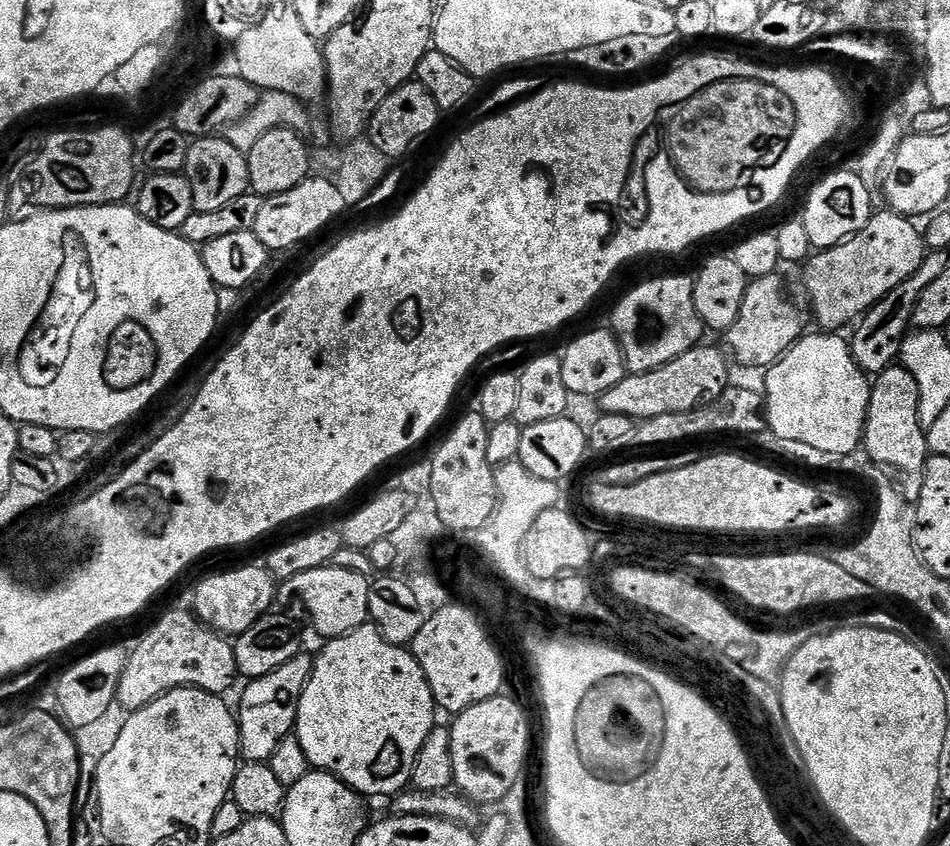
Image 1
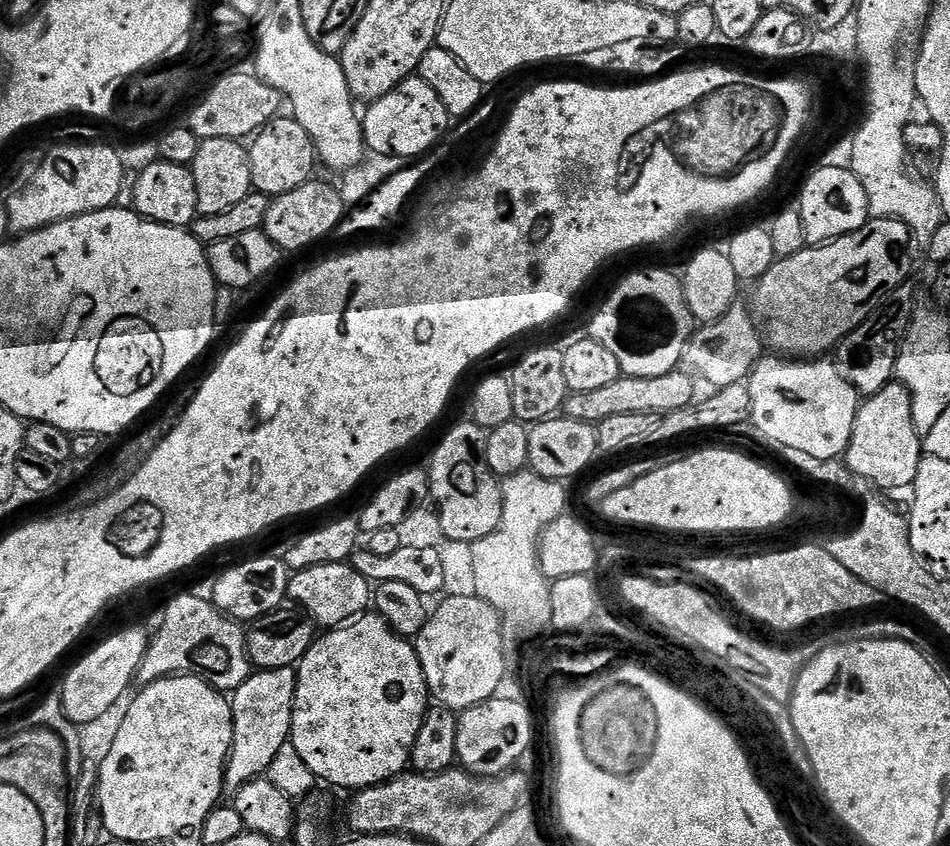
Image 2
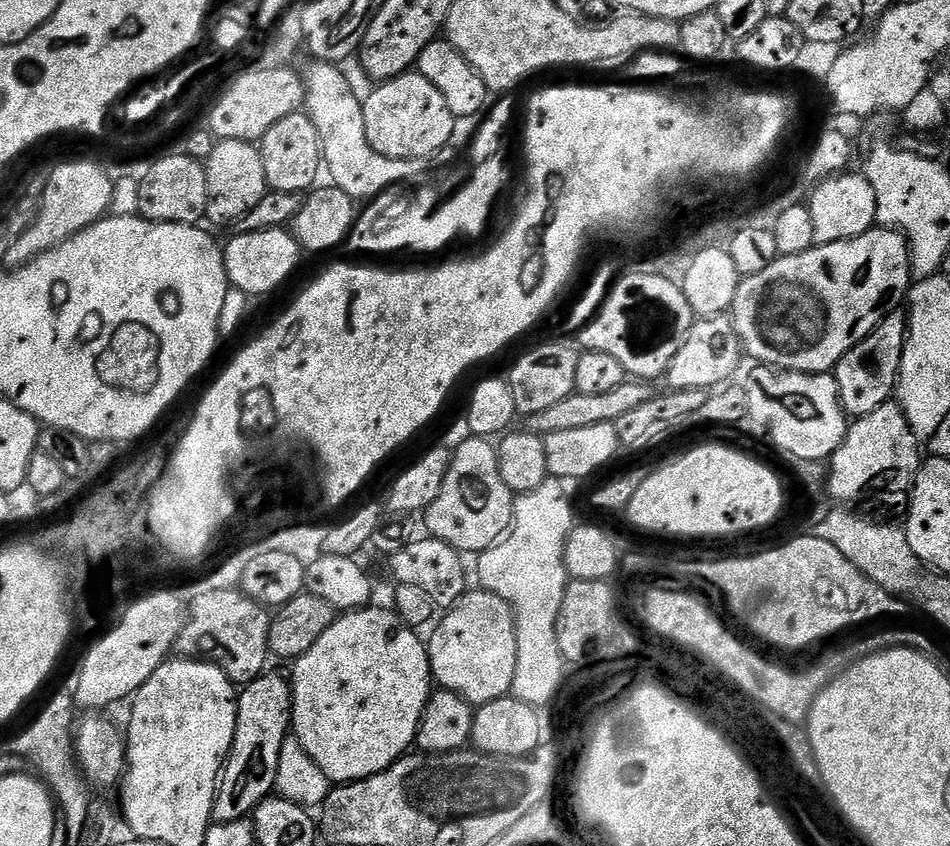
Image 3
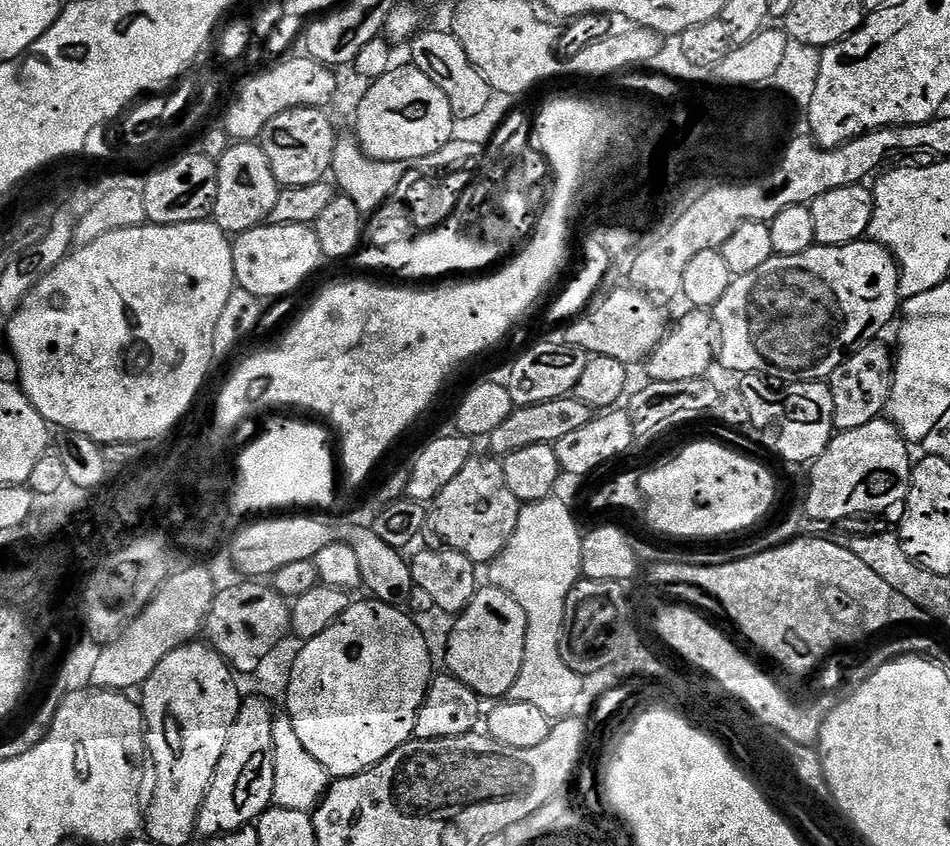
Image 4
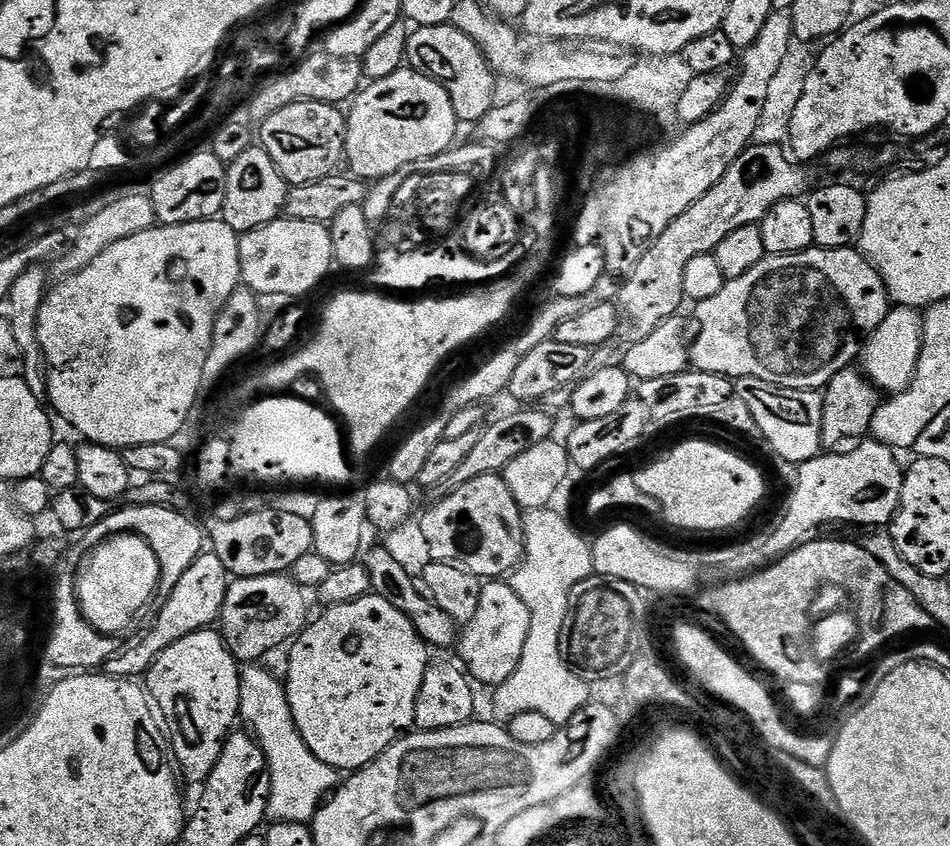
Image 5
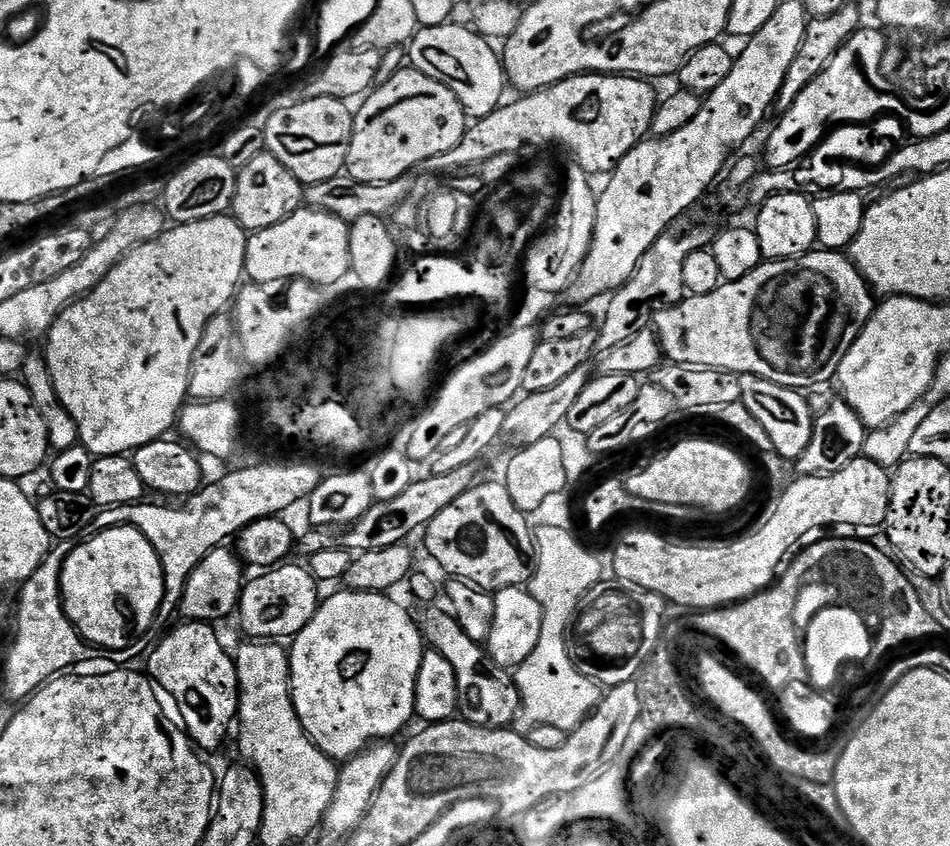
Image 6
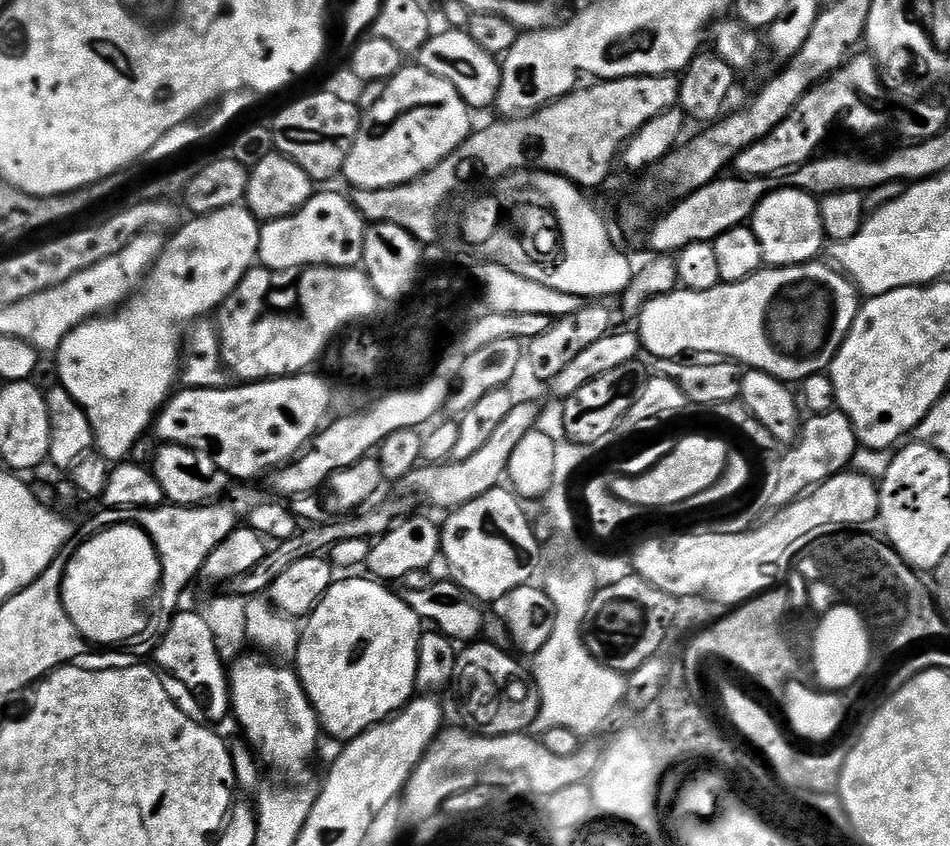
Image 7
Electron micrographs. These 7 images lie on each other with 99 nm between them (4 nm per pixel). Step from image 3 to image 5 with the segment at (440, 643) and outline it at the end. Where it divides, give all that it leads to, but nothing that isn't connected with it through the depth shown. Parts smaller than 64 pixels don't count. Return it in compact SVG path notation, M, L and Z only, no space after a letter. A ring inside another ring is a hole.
M485 583L478 601L477 613L468 624L463 625L458 636L459 663L477 685L505 684L510 674L518 670L522 646L526 646L526 634L530 634L530 610L526 610L526 602L518 598L511 583Z

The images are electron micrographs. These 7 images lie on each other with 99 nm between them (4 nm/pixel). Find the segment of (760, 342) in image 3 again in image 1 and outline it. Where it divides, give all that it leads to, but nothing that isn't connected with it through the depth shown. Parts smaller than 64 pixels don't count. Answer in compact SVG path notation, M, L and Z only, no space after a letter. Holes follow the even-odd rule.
M891 210L877 211L866 222L858 234L854 234L848 240L842 241L838 246L817 251L803 265L804 288L808 291L808 300L812 303L812 312L816 315L816 320L824 330L840 330L843 324L851 325L859 321L865 312L871 310L890 290L894 290L906 278L910 278L918 270L918 266L924 264L926 249L924 238L919 227L915 228L913 221L907 216Z

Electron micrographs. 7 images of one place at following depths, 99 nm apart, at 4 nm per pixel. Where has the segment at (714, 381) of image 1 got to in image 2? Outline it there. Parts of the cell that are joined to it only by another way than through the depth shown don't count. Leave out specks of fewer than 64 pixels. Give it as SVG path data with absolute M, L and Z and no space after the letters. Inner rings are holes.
M688 370L662 374L662 378L634 378L621 374L614 382L602 386L599 390L571 393L568 401L564 403L562 412L569 420L593 426L606 422L606 418L622 418L626 414L646 414L663 418L689 407L696 400L695 383L697 384L697 381L693 373Z

